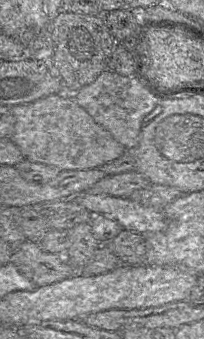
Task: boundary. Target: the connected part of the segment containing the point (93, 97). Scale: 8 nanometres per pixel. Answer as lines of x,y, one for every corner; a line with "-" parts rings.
110,70
103,71
91,84
73,93
72,98
126,150
137,145
145,119
159,102
134,75
122,76

